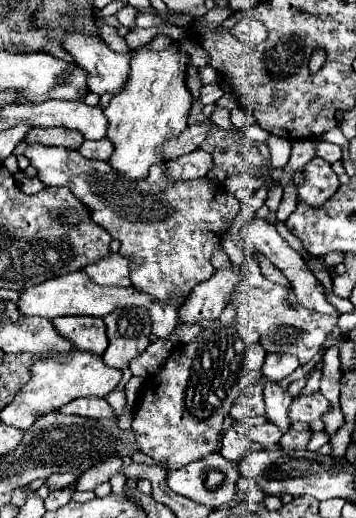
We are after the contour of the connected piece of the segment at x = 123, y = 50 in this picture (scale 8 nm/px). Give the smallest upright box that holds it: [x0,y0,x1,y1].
[100,26,130,54]

